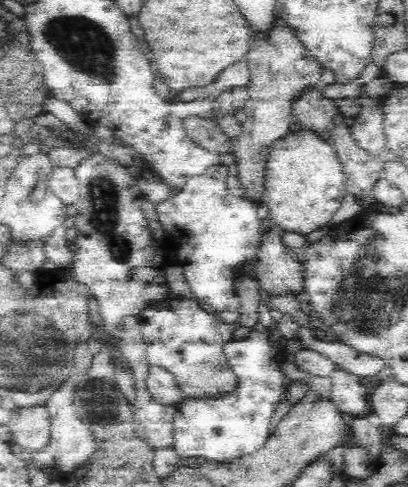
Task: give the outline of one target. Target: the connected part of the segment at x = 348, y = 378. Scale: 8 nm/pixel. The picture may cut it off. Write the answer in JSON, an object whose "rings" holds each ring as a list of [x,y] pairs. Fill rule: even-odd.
{"rings":[[[336,368],[331,372],[330,401],[345,415],[371,416],[366,401],[367,387],[356,375]]]}

